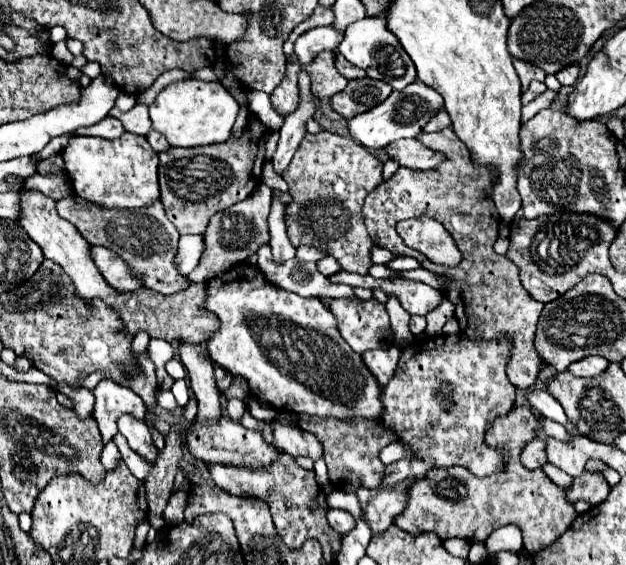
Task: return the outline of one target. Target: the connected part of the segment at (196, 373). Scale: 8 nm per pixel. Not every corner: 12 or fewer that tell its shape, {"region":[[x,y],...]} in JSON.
{"region":[[180,342],[198,420],[218,420],[220,390],[202,344]]}

